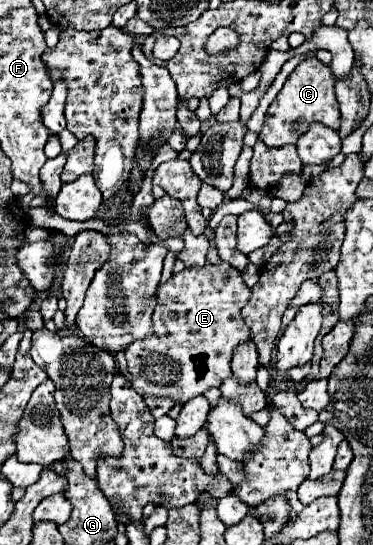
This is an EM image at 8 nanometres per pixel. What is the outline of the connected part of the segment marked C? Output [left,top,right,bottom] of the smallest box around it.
[259,57,339,147]

